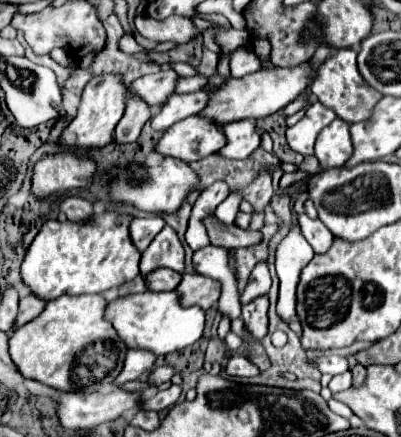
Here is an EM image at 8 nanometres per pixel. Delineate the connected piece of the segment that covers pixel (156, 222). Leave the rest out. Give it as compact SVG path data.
M148 216L148 218L134 218L130 224L130 236L132 242L140 252L148 248L148 244L154 240L154 236L166 226L162 216Z

